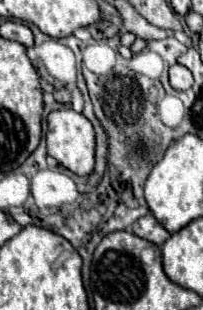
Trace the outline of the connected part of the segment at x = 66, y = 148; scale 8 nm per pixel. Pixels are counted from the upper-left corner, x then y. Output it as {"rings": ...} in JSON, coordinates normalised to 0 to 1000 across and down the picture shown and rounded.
{"rings":[[[286,352],[236,371],[236,500],[374,565],[463,552],[473,429],[453,397],[365,352]]]}

